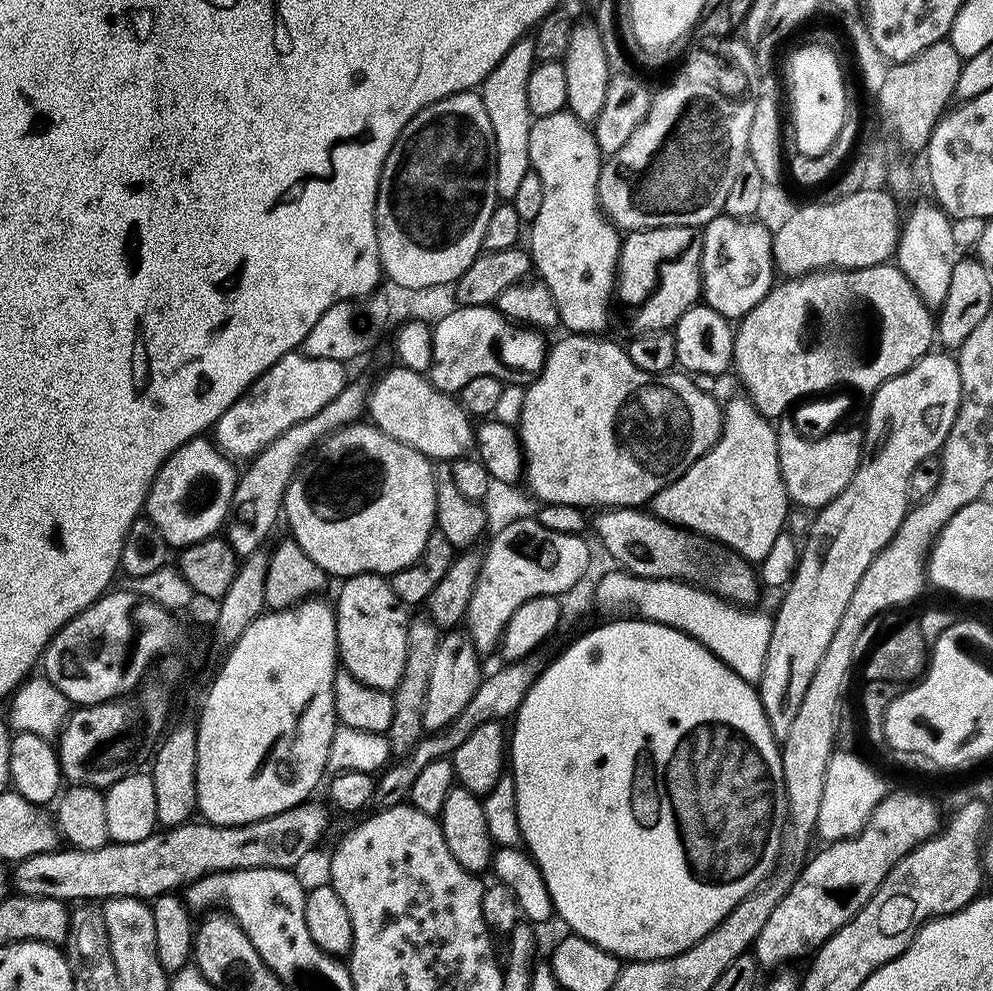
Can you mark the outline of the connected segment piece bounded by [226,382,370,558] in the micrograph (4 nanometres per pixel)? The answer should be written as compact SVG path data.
M349 382L342 390L342 394L338 394L334 402L326 402L326 406L322 406L322 410L314 414L314 418L306 418L290 426L290 430L278 434L274 442L267 444L257 456L247 461L245 468L248 469L245 472L243 469L236 481L234 498L226 521L226 539L237 557L245 558L265 545L264 539L271 534L276 519L278 521L281 519L286 486L295 476L301 460L331 432L336 432L348 424L357 423L365 415L369 391L367 383L364 385Z

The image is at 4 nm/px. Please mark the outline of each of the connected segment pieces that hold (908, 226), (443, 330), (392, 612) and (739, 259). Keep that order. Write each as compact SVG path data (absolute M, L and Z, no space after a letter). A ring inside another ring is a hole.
M931 199L907 209L902 220L900 241L896 243L894 263L906 274L906 278L918 290L920 300L930 310L939 310L946 302L950 282L954 278L954 266L958 259L956 253L956 232L953 221Z
M493 305L457 306L448 316L436 322L432 329L428 377L440 392L458 394L467 382L482 376L497 376L505 382L535 379L547 356L548 344L537 329L511 322Z
M363 572L347 577L334 599L336 614L336 651L343 671L354 674L358 682L392 692L406 667L406 630L409 609L394 594L383 575Z
M721 214L703 225L700 241L700 279L702 281L703 303L710 305L718 314L727 320L736 322L753 312L766 298L774 287L774 265L772 262L772 232L764 224L759 224L759 219L736 219L732 216Z

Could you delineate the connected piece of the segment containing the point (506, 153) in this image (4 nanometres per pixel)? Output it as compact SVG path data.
M525 38L514 42L514 46L506 50L506 58L502 58L502 62L498 62L494 70L490 70L490 74L478 88L492 127L496 194L504 202L510 202L514 194L518 194L522 178L526 178L526 174L532 168L530 130L534 117L530 110L530 102L526 98L526 86L530 83L530 74L537 63L535 39Z

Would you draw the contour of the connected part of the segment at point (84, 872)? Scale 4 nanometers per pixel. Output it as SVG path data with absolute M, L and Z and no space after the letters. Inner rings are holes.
M305 802L294 806L290 810L282 810L282 814L274 814L270 818L262 818L253 824L237 824L236 827L222 826L221 824L210 824L207 822L187 822L176 827L165 827L163 830L156 830L152 835L142 838L141 841L136 842L109 842L103 844L100 848L94 850L82 850L81 848L73 848L71 846L61 847L48 853L36 853L32 857L25 860L20 860L14 864L10 872L10 884L13 889L21 896L33 896L34 898L54 898L55 900L63 900L65 902L103 902L106 900L113 900L114 898L134 898L135 900L142 900L151 902L158 896L166 896L175 893L177 890L183 889L185 886L192 884L195 880L200 880L201 877L207 876L210 872L232 872L236 868L238 870L250 870L251 868L287 868L289 870L295 869L295 864L300 864L312 851L316 848L316 843L324 836L324 831L328 828L328 812L329 809L323 808L320 804L312 804L313 802Z

